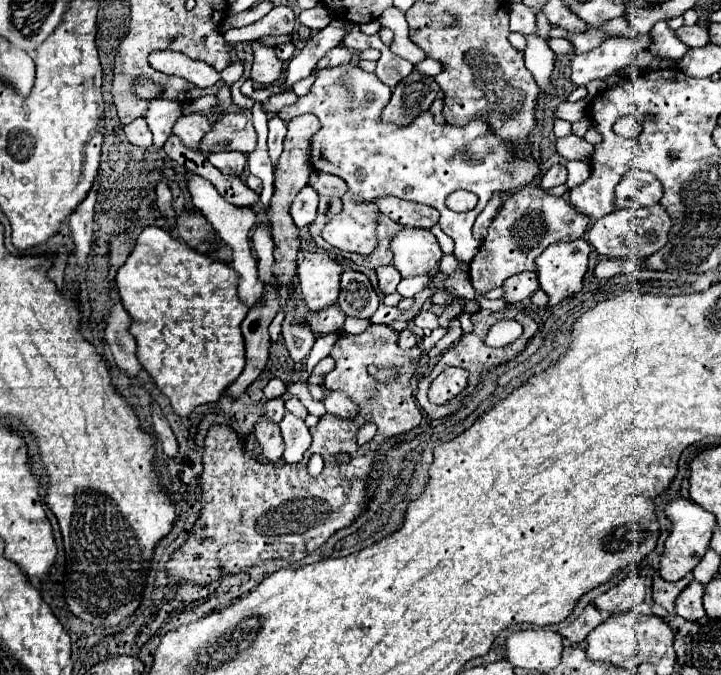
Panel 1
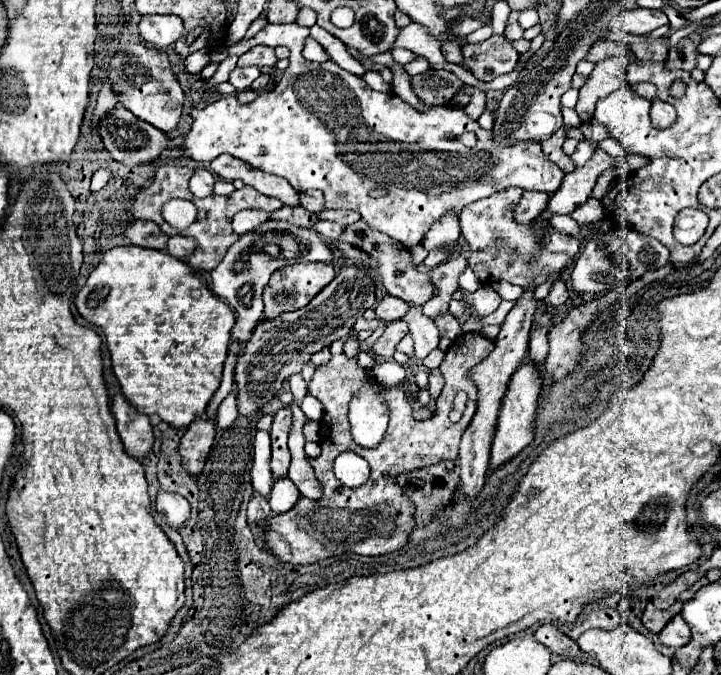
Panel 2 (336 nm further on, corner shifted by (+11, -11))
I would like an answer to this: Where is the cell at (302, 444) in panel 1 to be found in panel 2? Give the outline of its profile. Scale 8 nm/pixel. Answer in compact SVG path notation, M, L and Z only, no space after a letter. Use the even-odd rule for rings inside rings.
M286 477L286 479L278 479L272 487L270 493L270 507L274 513L284 513L290 511L300 499L300 491L296 489L296 485Z

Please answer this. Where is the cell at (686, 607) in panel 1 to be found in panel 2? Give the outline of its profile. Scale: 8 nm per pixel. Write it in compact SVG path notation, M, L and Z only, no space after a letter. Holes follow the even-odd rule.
M676 615L672 619L672 623L668 623L664 627L664 631L660 631L658 637L660 637L662 645L678 649L678 647L684 647L688 643L688 639L690 639L690 627L684 623L682 615Z

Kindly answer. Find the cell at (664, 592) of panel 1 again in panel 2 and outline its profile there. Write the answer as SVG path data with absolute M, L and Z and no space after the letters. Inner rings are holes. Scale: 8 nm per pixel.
M676 601L670 609L666 609L666 611L660 611L660 609L656 609L652 603L648 603L646 605L646 611L644 611L644 615L642 615L642 623L644 623L644 627L650 631L650 633L660 633L662 629L664 629L664 625L674 617L674 615L678 615L682 611L682 603L680 601Z

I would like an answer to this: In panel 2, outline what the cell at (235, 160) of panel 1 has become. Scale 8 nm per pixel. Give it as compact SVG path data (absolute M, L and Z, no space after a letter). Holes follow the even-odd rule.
M196 169L196 173L190 179L190 191L194 193L194 197L212 195L212 187L214 187L214 175L206 169Z

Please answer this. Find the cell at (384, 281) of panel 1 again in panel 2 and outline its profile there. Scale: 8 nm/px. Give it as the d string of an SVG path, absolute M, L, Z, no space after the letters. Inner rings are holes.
M386 295L378 307L376 307L376 315L378 319L386 321L386 323L394 323L394 321L400 321L404 319L404 315L408 313L408 303L392 297L392 295Z

